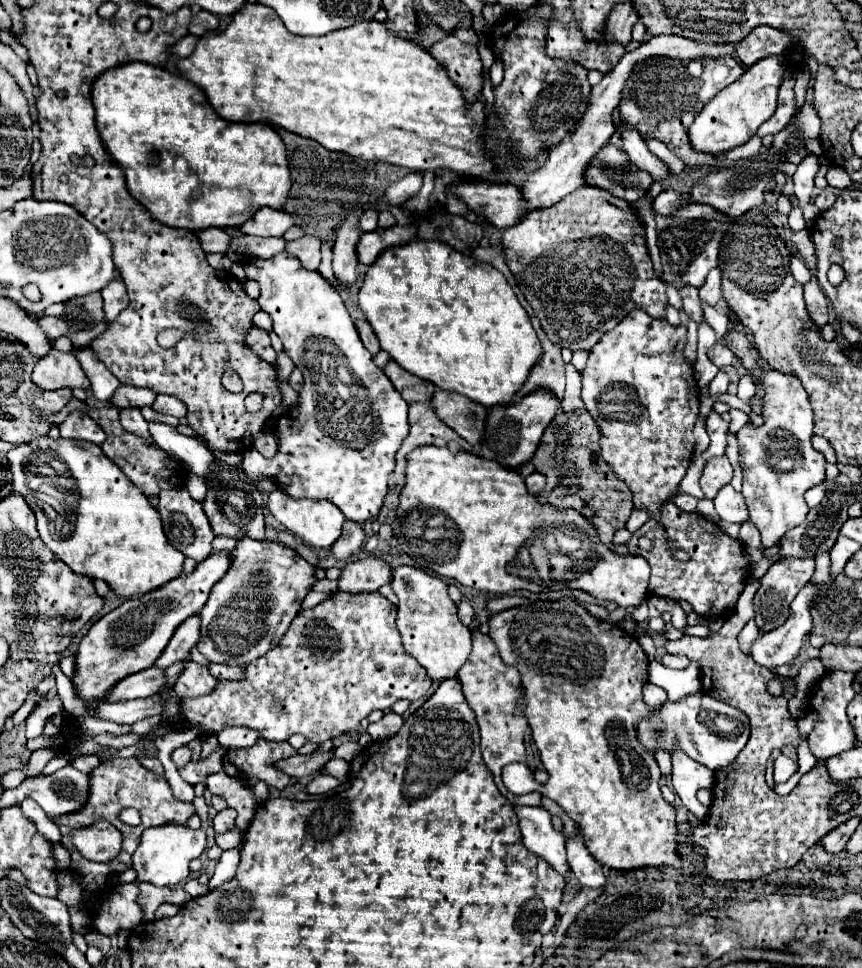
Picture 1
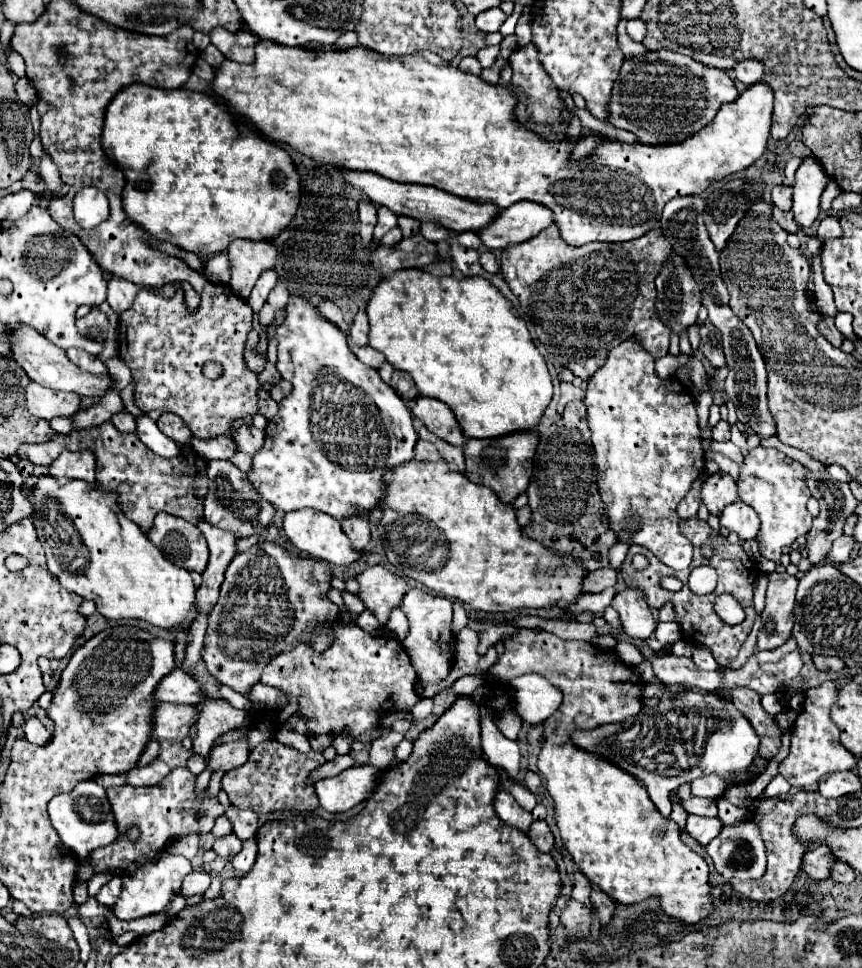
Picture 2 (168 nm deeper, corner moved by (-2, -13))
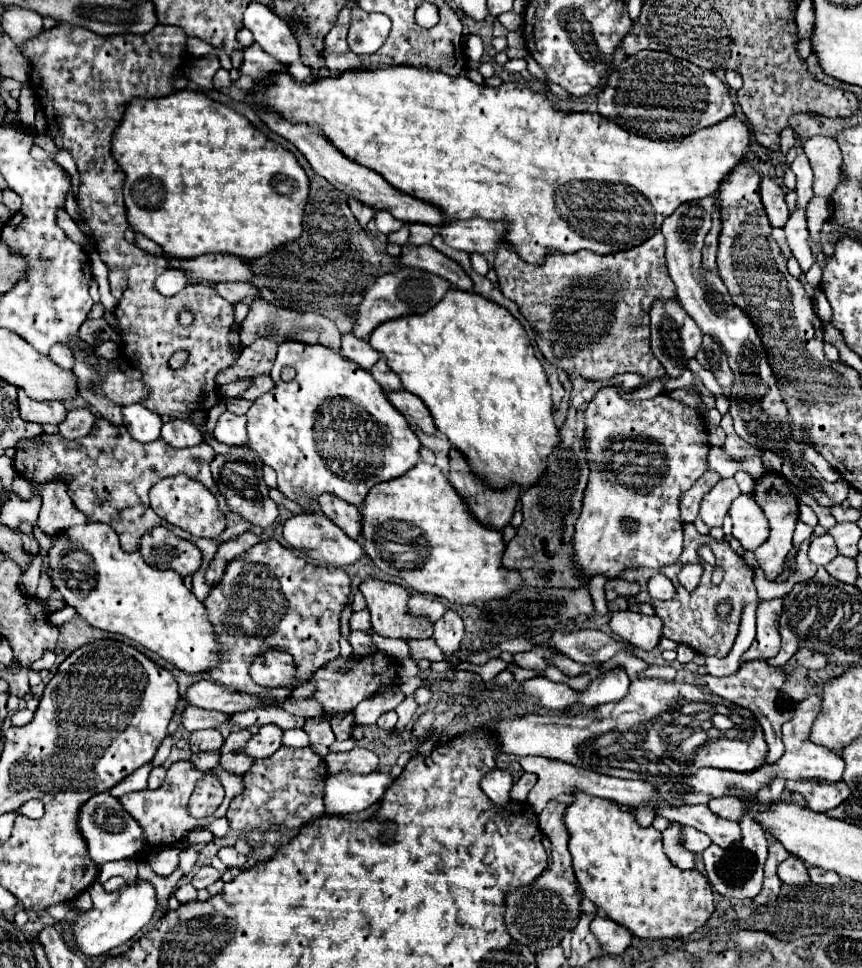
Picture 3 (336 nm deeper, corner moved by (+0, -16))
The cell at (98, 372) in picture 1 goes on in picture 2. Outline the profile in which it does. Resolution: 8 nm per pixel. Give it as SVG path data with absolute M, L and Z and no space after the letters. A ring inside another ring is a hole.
M67 349L65 351L69 361L73 361L79 369L83 371L89 371L89 373L97 373L97 375L107 375L107 367L95 357L95 355L89 355L87 351L81 351L81 349Z

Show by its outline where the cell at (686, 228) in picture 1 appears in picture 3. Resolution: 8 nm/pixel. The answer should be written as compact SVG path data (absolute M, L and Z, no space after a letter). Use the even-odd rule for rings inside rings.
M655 300L651 308L651 352L663 364L669 378L681 376L681 372L687 368L687 360L695 358L695 354L699 352L701 338L703 334L699 326L687 316L677 300Z

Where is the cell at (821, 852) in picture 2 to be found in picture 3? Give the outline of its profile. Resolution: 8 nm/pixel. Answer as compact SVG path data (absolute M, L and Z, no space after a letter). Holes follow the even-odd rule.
M789 856L785 862L781 862L777 866L777 876L785 882L785 884L797 884L803 886L809 882L809 874L803 862L799 862L795 856Z

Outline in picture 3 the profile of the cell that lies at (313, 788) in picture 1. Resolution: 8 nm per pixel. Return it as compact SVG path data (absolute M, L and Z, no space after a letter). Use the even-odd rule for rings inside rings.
M383 772L331 774L327 776L327 784L325 784L327 814L361 812L373 806L375 802L379 802L391 784L393 784L393 776Z

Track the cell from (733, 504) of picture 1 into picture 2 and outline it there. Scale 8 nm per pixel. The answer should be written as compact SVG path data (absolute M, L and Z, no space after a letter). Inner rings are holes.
M735 501L725 507L721 515L721 527L727 527L741 539L753 539L759 531L759 517L749 505L745 505L743 501Z

